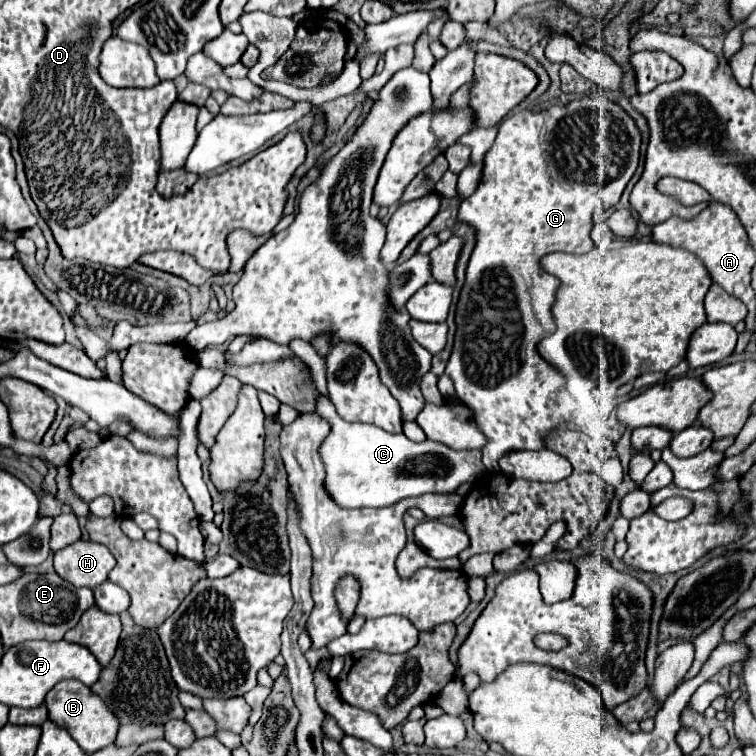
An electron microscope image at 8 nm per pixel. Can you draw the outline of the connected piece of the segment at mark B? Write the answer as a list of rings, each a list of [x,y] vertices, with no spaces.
[[[74,679],[60,681],[54,689],[48,691],[46,707],[48,707],[48,719],[54,721],[56,725],[60,725],[62,729],[66,729],[70,733],[70,737],[88,755],[112,745],[114,739],[116,739],[116,733],[118,733],[118,727],[120,727],[118,719],[114,717],[114,713],[110,713],[110,709],[106,709],[106,705],[102,705],[102,699],[98,699],[80,681],[74,681]]]

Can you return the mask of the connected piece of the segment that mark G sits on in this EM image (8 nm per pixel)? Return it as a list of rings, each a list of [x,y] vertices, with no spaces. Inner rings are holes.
[[[584,97],[540,113],[526,109],[500,123],[496,141],[484,157],[478,189],[460,203],[458,221],[474,227],[476,245],[456,305],[456,337],[444,373],[454,381],[460,401],[474,411],[474,421],[488,441],[482,447],[482,463],[488,471],[500,471],[498,459],[504,453],[514,449],[542,449],[546,433],[572,419],[572,399],[566,391],[566,377],[536,351],[536,345],[548,335],[540,321],[552,321],[550,307],[558,289],[558,279],[546,275],[538,261],[552,251],[588,253],[594,247],[590,239],[592,213],[600,201],[620,201],[626,183],[638,167],[640,143],[640,131],[634,121],[608,99],[596,101]],[[624,139],[630,139],[632,151],[626,163],[622,163],[624,157],[616,153],[616,149],[620,149],[616,141]]]

